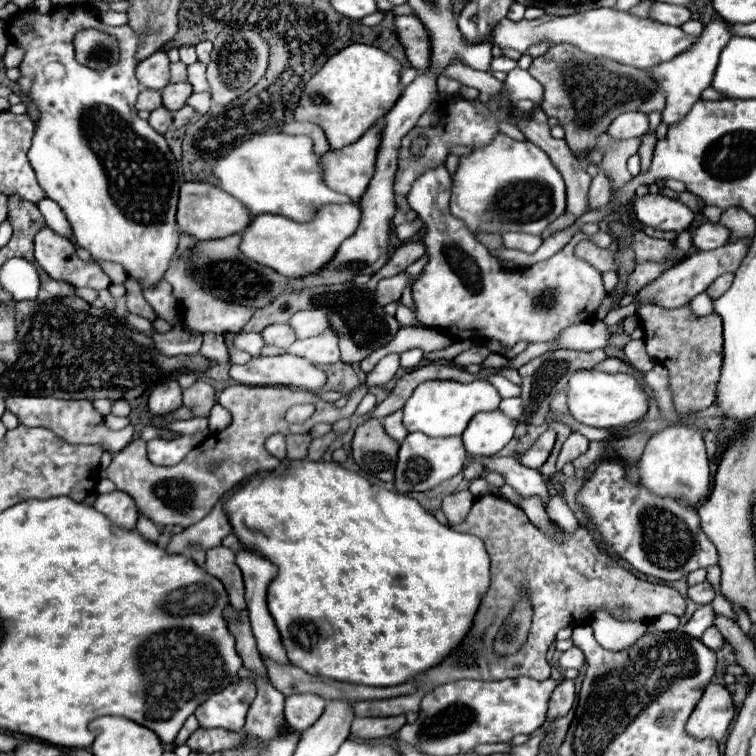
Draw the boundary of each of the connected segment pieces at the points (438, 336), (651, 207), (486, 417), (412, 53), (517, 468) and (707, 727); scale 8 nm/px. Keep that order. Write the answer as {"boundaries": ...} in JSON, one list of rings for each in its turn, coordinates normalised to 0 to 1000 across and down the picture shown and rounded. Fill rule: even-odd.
{"boundaries":[[[[529,434],[526,444],[516,455],[500,460],[500,466],[492,466],[492,471],[487,471],[487,476],[479,476],[476,487],[481,492],[487,492],[487,489],[492,489],[500,481],[503,474],[508,474],[513,468],[532,468],[532,466],[545,463],[545,460],[556,460],[558,466],[571,466],[571,463],[593,460],[598,452],[601,452],[601,447],[590,437],[577,437],[577,434]]],[[[857,257],[839,262],[836,280],[849,299],[860,299],[865,304],[902,307],[918,291],[913,275],[907,275],[899,265],[886,265],[876,257]]],[[[651,542],[632,545],[616,563],[611,582],[622,603],[653,603],[677,582],[677,577],[680,561],[675,550],[661,542]]],[[[548,19],[526,21],[521,32],[526,40],[529,56],[537,63],[537,74],[542,85],[553,93],[566,93],[571,82],[571,56],[561,32]]],[[[627,606],[627,608],[638,608],[638,614],[646,622],[661,624],[667,627],[672,643],[677,643],[690,659],[701,659],[701,656],[712,656],[717,661],[720,669],[725,669],[728,661],[728,651],[717,635],[717,627],[712,622],[701,622],[693,619],[690,614],[685,614],[683,606]]],[[[937,905],[923,934],[910,950],[907,968],[918,976],[955,979],[971,952],[971,931],[960,907]]]]}

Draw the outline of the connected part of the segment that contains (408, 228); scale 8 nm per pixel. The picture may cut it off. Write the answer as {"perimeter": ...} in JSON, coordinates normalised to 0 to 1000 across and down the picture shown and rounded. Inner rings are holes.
{"perimeter":[[[550,291],[550,294],[545,294],[545,296],[537,294],[537,296],[532,296],[532,299],[521,299],[519,304],[521,304],[521,310],[524,310],[526,317],[537,320],[537,317],[542,317],[542,315],[550,315],[550,310],[556,307],[556,302],[558,302],[558,294]]]}

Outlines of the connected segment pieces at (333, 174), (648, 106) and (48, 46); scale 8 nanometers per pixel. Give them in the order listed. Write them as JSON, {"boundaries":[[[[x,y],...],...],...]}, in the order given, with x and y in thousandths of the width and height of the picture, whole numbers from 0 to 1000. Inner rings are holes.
{"boundaries":[[[[497,161],[474,188],[452,196],[452,198],[434,198],[426,209],[423,209],[423,222],[426,222],[426,238],[437,251],[444,251],[450,257],[463,259],[466,270],[474,270],[474,265],[479,262],[479,254],[484,251],[492,230],[495,230],[495,212],[497,212],[497,201],[503,193],[503,180],[508,172],[508,161]]],[[[865,122],[865,127],[860,127],[860,132],[854,132],[854,138],[849,138],[849,148],[865,148],[865,146],[878,146],[878,138],[881,138],[881,130],[873,124],[873,122]]],[[[82,8],[63,19],[34,13],[13,26],[11,45],[16,56],[34,66],[34,74],[26,85],[29,101],[24,111],[53,143],[53,159],[48,164],[48,177],[37,201],[37,212],[48,228],[50,243],[61,259],[82,275],[98,304],[101,323],[116,331],[122,344],[161,349],[167,365],[180,370],[185,378],[206,378],[217,368],[235,331],[233,270],[238,241],[230,204],[225,201],[217,180],[209,177],[193,159],[185,159],[183,146],[177,143],[188,119],[183,103],[177,101],[177,69],[183,61],[183,48],[172,34],[138,34],[132,24],[111,8]],[[111,37],[130,37],[156,50],[159,77],[151,87],[143,87],[140,93],[122,93],[98,79],[95,53],[101,42]]]]}

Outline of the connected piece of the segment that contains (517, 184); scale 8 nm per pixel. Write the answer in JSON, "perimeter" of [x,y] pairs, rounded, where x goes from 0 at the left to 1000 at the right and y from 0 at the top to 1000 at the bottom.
{"perimeter":[[[656,177],[651,188],[640,196],[624,198],[619,206],[608,209],[606,225],[598,230],[598,259],[595,280],[601,288],[611,291],[624,310],[669,310],[669,307],[696,307],[714,312],[741,283],[749,278],[749,251],[741,228],[733,222],[722,201],[701,188],[680,185],[669,177]]]}

